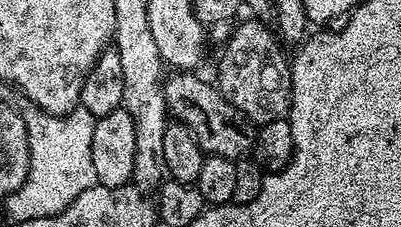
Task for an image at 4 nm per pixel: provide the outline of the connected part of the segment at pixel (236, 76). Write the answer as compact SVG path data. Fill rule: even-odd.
M241 19L235 25L237 28L228 40L228 49L220 56L220 69L216 72L214 83L221 94L236 107L237 112L251 120L253 125L259 126L287 117L292 98L290 64L286 56L284 60L280 53L282 44L277 33L269 25L268 29L263 19L247 19Z

